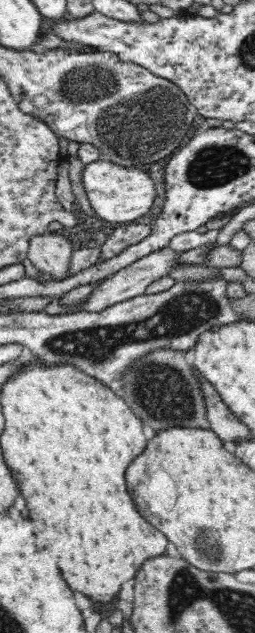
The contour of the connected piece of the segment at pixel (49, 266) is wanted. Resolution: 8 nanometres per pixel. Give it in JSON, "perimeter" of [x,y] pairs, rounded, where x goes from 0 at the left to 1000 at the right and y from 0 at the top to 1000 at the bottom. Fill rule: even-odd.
{"perimeter":[[[231,368],[137,373],[110,392],[110,408],[161,431],[216,444],[243,444],[275,433],[282,387]]]}

